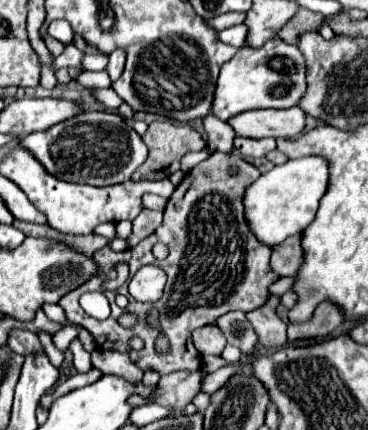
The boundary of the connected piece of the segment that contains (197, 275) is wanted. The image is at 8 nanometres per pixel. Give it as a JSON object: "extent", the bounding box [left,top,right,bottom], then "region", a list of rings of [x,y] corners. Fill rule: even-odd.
{"extent":[59,152,279,374],"region":[[[213,152],[211,158],[207,158],[203,164],[195,166],[189,174],[185,174],[183,182],[177,186],[177,190],[171,194],[167,202],[163,224],[151,236],[147,236],[135,248],[129,248],[125,252],[113,252],[109,246],[105,246],[93,254],[97,258],[99,274],[91,278],[87,284],[83,284],[81,288],[76,288],[75,292],[69,292],[67,296],[59,300],[59,306],[65,310],[67,320],[87,328],[93,334],[99,350],[127,352],[131,360],[143,370],[149,366],[149,368],[159,370],[161,374],[167,374],[179,368],[187,368],[187,370],[201,368],[201,354],[191,344],[191,332],[195,328],[215,322],[219,316],[227,314],[229,310],[249,312],[249,310],[261,308],[269,298],[269,286],[279,280],[279,276],[269,266],[271,246],[261,244],[255,238],[255,234],[249,230],[247,220],[245,220],[243,194],[247,186],[251,186],[259,176],[261,172],[253,164],[245,162],[237,152],[229,152],[229,154]],[[231,164],[235,164],[241,170],[239,176],[227,176],[227,168]],[[157,242],[163,242],[169,246],[169,256],[165,260],[157,260],[151,254],[151,248]],[[119,262],[125,262],[129,266],[129,276],[133,276],[145,264],[157,264],[167,272],[167,286],[165,286],[163,298],[157,304],[141,304],[129,296],[131,304],[127,312],[135,312],[137,316],[137,324],[133,328],[123,328],[117,322],[121,314],[113,300],[113,290],[102,289],[103,281],[114,277],[115,266]],[[225,276],[227,278],[241,276],[241,280],[235,284],[235,290],[227,296],[227,300],[225,300]],[[89,291],[102,291],[109,298],[111,316],[107,320],[95,320],[81,310],[79,298]],[[151,308],[159,310],[161,328],[163,328],[165,338],[169,340],[167,354],[157,352],[155,340],[159,332],[149,330],[145,324],[145,316]],[[133,336],[143,340],[141,350],[129,348],[129,340]]]}

